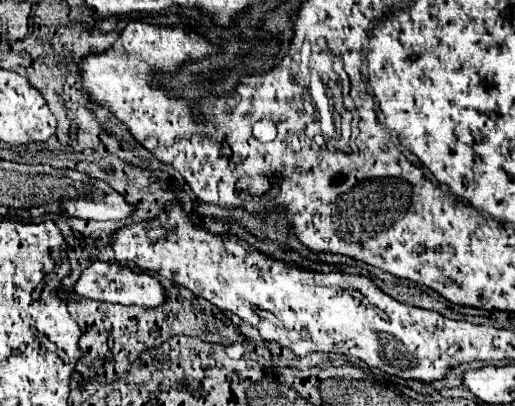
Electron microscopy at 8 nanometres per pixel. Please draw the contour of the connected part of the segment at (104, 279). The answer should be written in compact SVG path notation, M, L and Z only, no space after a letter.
M92 263L74 285L74 293L94 301L108 301L108 303L122 303L122 305L142 305L142 307L158 307L164 301L164 289L156 277L148 273L134 273L128 267L116 263Z

